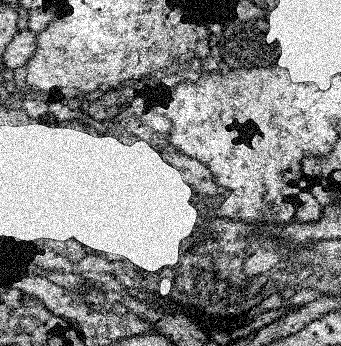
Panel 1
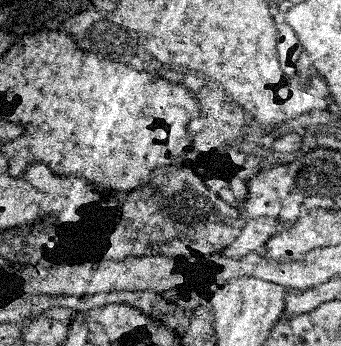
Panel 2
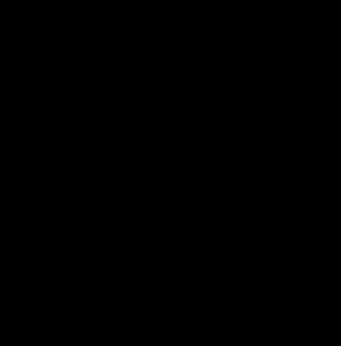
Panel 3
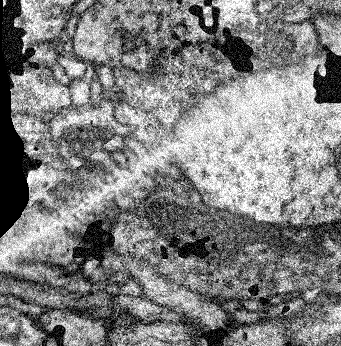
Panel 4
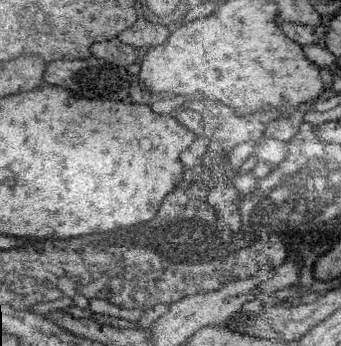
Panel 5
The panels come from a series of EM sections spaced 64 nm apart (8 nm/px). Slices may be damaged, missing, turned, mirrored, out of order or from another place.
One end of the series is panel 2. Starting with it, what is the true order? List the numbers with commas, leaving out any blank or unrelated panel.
2, 1, 5, 4

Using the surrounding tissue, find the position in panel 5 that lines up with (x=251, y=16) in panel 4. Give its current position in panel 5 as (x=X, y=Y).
(x=142, y=77)

